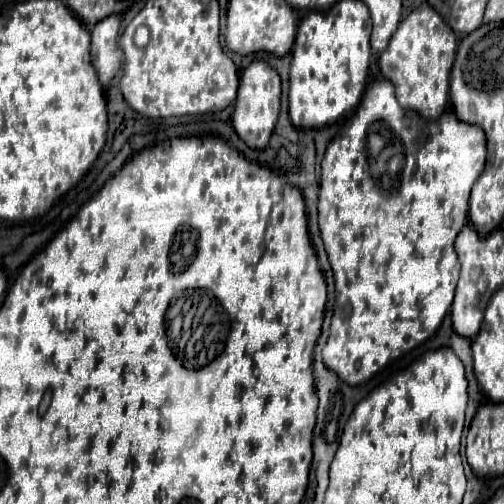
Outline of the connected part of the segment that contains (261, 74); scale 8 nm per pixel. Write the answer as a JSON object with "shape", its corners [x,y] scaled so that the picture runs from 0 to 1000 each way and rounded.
{"shape":[[[502,121],[482,145],[474,165],[474,188],[466,200],[466,220],[458,228],[458,244],[470,268],[490,284],[498,296],[526,296],[534,272],[550,248],[554,232],[554,196],[558,196],[558,157],[542,133],[526,121]]]}

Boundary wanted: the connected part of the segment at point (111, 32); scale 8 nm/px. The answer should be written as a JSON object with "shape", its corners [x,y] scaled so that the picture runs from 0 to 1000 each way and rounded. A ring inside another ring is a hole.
{"shape":[[[216,30],[196,42],[181,65],[181,121],[192,137],[204,173],[236,145],[244,129],[244,101],[236,97],[236,34]]]}

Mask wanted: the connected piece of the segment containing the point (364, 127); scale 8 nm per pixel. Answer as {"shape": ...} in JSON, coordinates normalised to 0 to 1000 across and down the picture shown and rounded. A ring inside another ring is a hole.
{"shape":[[[752,157],[728,173],[716,208],[696,228],[685,256],[677,256],[677,264],[653,284],[641,323],[637,323],[637,383],[633,383],[629,442],[633,442],[633,466],[645,482],[653,526],[657,526],[661,550],[665,550],[665,605],[661,605],[661,633],[657,633],[657,649],[653,649],[653,673],[641,688],[641,720],[649,724],[649,732],[669,740],[669,748],[677,756],[688,756],[692,764],[712,764],[712,760],[732,756],[744,740],[752,740],[780,712],[792,712],[796,704],[812,700],[815,692],[835,685],[843,673],[851,673],[871,653],[879,629],[887,625],[887,617],[899,601],[899,581],[903,581],[903,565],[911,554],[911,514],[899,494],[899,482],[903,482],[903,470],[911,466],[911,458],[919,454],[919,446],[927,442],[927,403],[931,403],[935,371],[962,331],[962,304],[966,304],[962,264],[950,248],[919,244],[895,220],[887,220],[871,236],[839,248],[831,228],[804,220],[788,204],[784,173],[768,157]],[[835,268],[843,272],[839,288],[831,288]]]}

